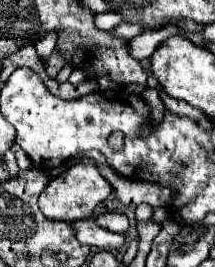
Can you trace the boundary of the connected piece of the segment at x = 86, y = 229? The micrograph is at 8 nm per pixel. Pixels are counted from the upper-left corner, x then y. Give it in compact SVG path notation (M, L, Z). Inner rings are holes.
M92 218L78 220L72 226L74 226L74 238L86 246L110 250L110 248L120 248L124 244L124 234L114 234L114 232L102 230L96 222L92 222Z

